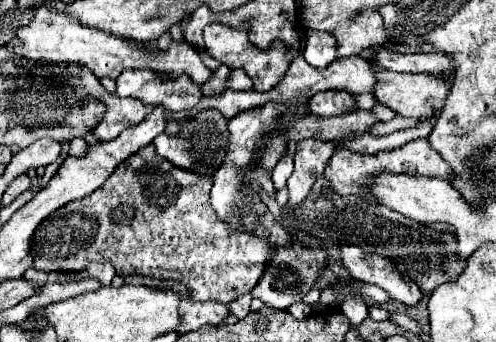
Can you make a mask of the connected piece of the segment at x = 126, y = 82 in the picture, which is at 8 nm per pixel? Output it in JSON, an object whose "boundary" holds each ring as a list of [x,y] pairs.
{"boundary":[[[123,70],[115,80],[119,96],[131,96],[143,104],[163,104],[167,110],[193,108],[195,100],[203,98],[197,84],[191,84],[187,76],[175,80],[163,80],[151,70]]]}

